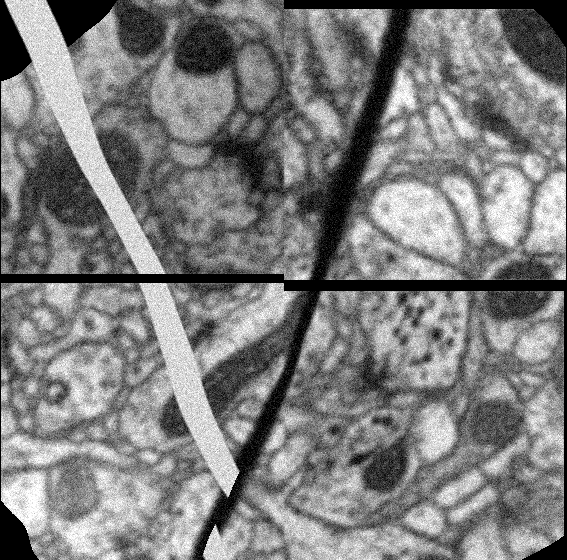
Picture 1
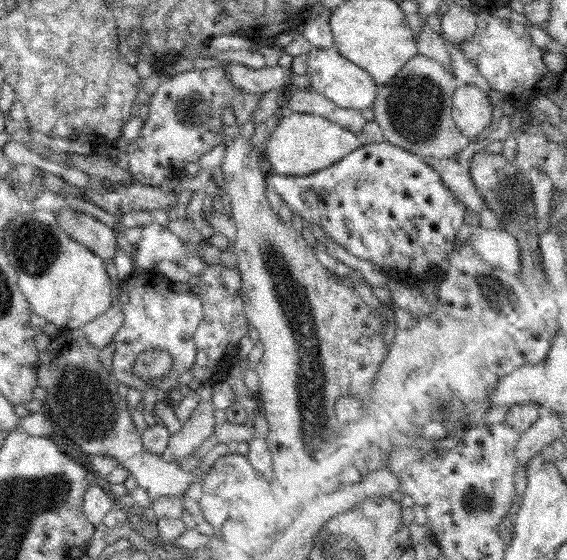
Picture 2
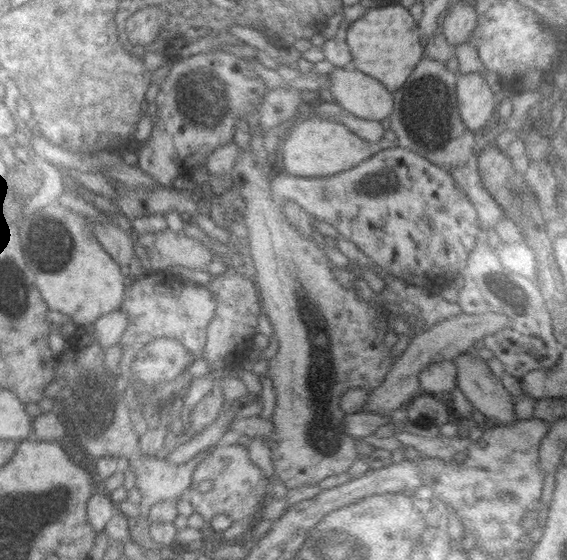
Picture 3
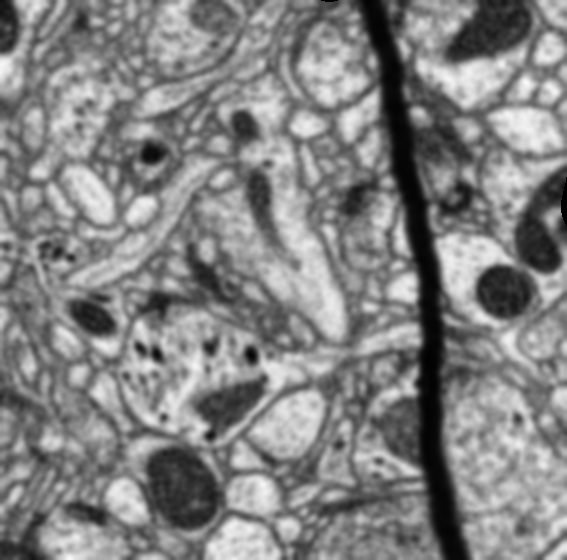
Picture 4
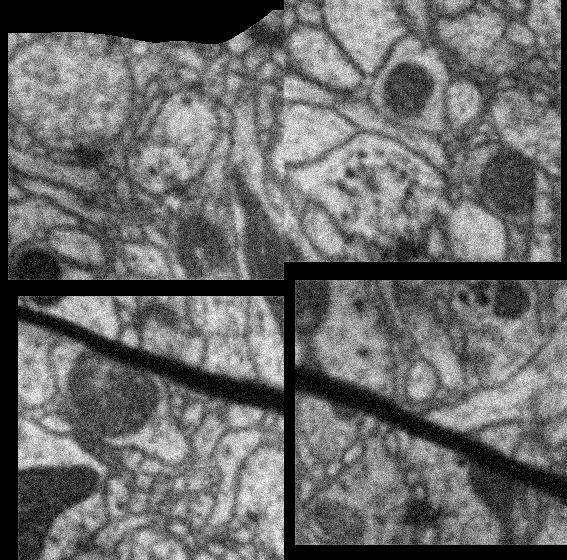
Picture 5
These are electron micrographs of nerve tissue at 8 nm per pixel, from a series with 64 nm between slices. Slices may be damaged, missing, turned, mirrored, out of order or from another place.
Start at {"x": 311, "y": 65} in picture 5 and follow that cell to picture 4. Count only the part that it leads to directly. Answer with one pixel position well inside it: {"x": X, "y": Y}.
{"x": 263, "y": 497}

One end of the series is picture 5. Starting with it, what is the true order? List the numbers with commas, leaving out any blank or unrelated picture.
5, 1, 2, 3, 4

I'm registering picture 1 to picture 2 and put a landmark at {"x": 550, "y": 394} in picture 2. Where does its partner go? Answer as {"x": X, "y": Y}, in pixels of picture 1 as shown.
{"x": 308, "y": 558}

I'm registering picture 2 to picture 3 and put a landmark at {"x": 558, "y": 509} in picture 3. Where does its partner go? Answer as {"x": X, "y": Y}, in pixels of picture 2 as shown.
{"x": 527, "y": 514}

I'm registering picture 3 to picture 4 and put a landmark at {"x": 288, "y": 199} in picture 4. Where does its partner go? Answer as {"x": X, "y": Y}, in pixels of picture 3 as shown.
{"x": 297, "y": 362}

